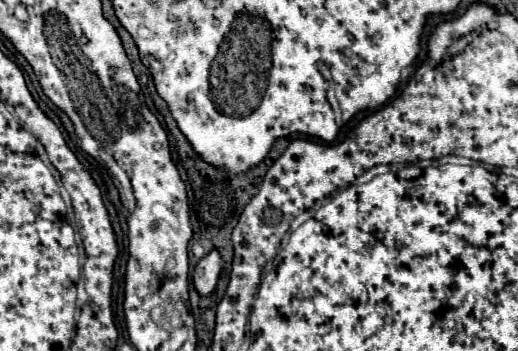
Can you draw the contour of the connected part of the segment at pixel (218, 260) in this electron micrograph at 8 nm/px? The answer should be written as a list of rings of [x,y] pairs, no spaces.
[[[216,248],[212,252],[208,252],[196,264],[192,280],[194,280],[194,286],[196,286],[200,296],[206,296],[206,294],[210,294],[214,290],[214,286],[218,282],[218,276],[220,276],[220,268],[222,268],[222,256],[220,256],[220,252]]]

